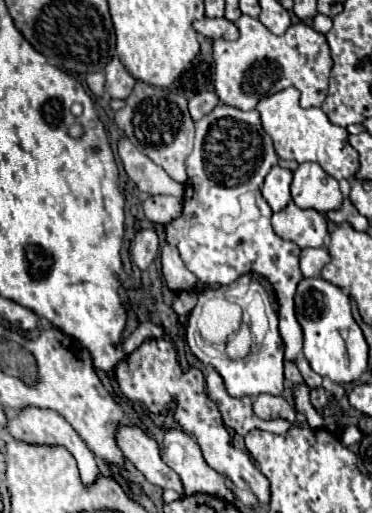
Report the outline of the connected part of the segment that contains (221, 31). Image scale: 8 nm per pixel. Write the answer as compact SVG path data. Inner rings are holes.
M203 18L203 20L197 20L193 22L193 28L207 36L207 38L223 38L223 40L235 40L239 38L239 30L233 22L227 22L227 18Z

